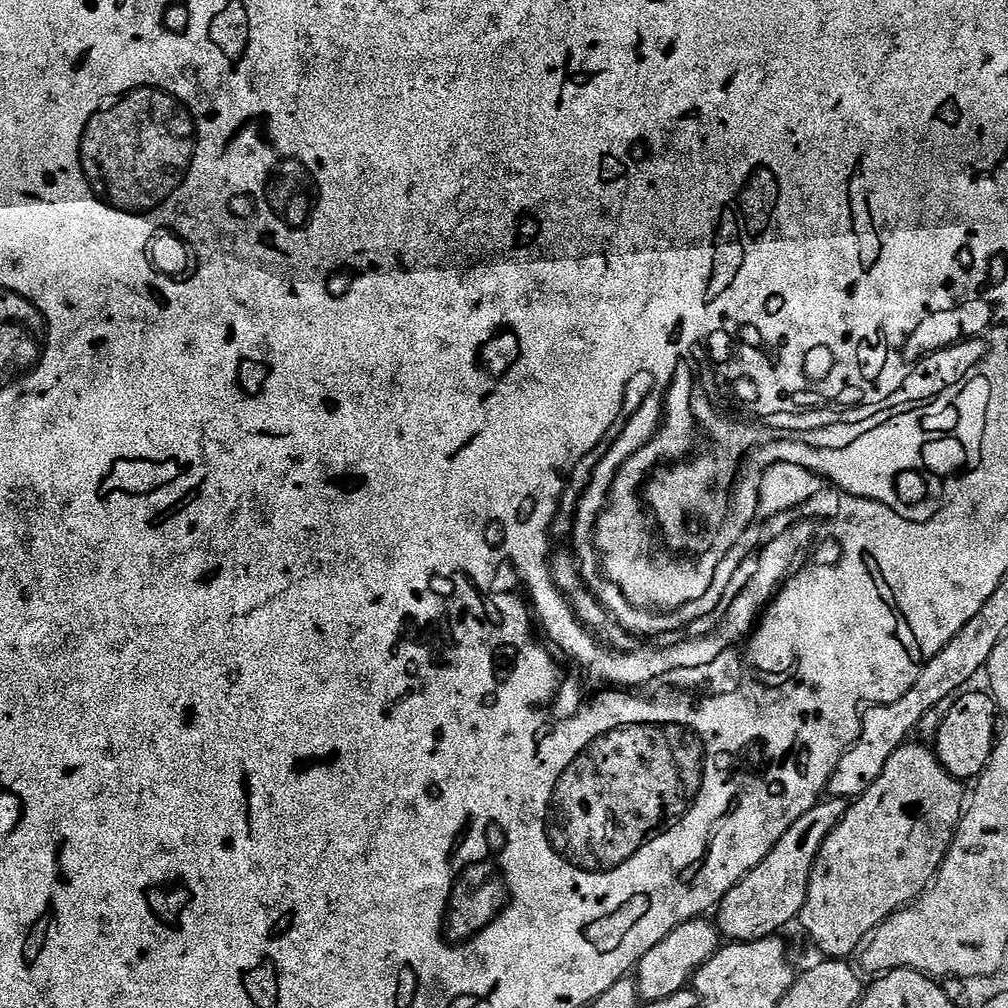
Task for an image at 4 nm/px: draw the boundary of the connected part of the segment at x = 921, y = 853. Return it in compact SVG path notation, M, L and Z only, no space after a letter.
M906 742L898 750L894 750L894 754L890 754L890 762L886 762L886 766L883 768L878 782L874 782L874 786L870 786L870 790L866 790L866 794L862 794L856 800L849 803L848 808L844 811L844 817L838 822L838 826L834 826L834 830L826 838L826 842L822 842L822 846L816 855L816 861L810 874L808 897L800 911L798 924L804 927L804 932L812 939L813 946L818 951L824 952L820 954L828 958L851 957L851 952L853 951L853 955L887 916L892 916L895 912L899 912L907 904L911 904L912 901L917 900L928 889L929 884L936 877L936 871L942 866L942 862L946 858L948 847L952 844L952 839L956 833L956 827L960 825L960 818L966 811L966 788L965 792L964 788L965 785L961 781L955 780L943 768L940 764L940 759L936 757L935 751L927 743Z

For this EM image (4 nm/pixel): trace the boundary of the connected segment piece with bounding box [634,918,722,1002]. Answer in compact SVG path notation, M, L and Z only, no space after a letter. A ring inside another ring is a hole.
M708 918L691 920L682 926L678 926L670 934L666 934L666 938L662 938L662 942L658 942L658 946L654 946L654 950L650 950L643 956L634 969L634 979L638 986L638 994L641 1001L658 1002L662 998L670 998L670 994L678 994L685 991L689 987L692 975L700 968L702 962L715 954L716 949L721 947L721 944L722 933L719 927Z

